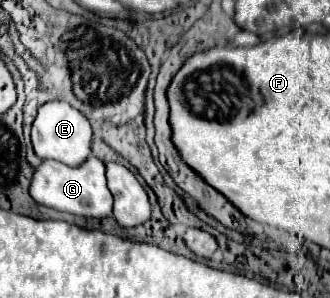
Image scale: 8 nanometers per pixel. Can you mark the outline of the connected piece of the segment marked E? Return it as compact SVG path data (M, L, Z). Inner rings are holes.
M45 102L39 112L37 118L33 122L31 128L31 142L35 148L35 154L43 160L59 160L67 166L79 166L87 156L91 156L91 124L89 120L75 110L73 106L69 106L67 102Z

